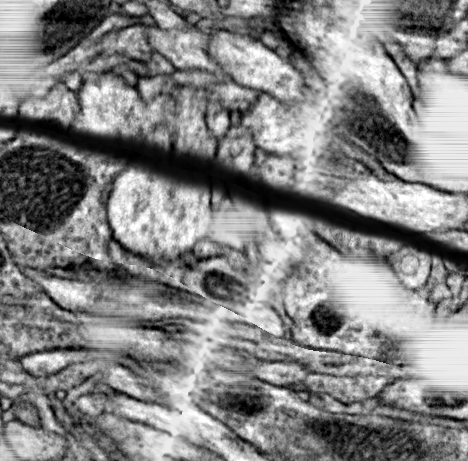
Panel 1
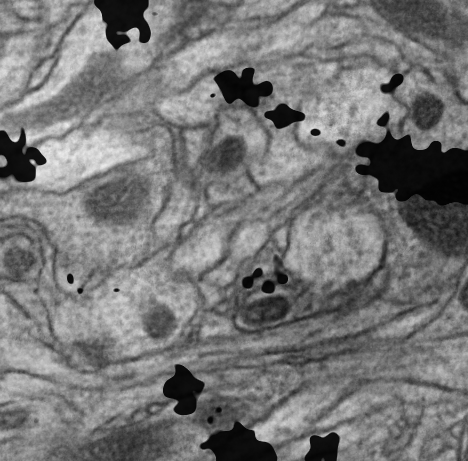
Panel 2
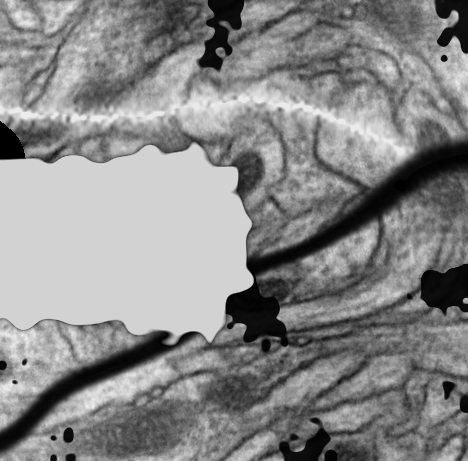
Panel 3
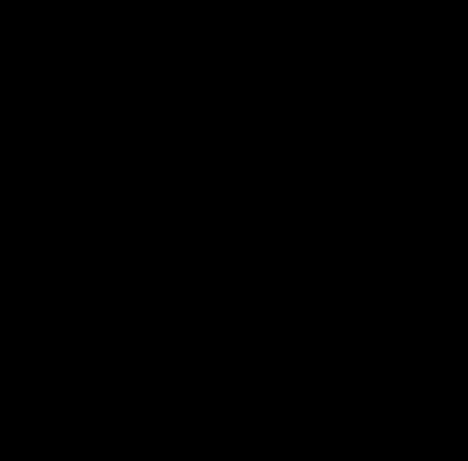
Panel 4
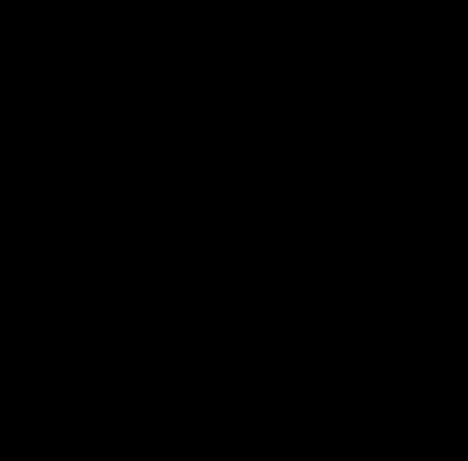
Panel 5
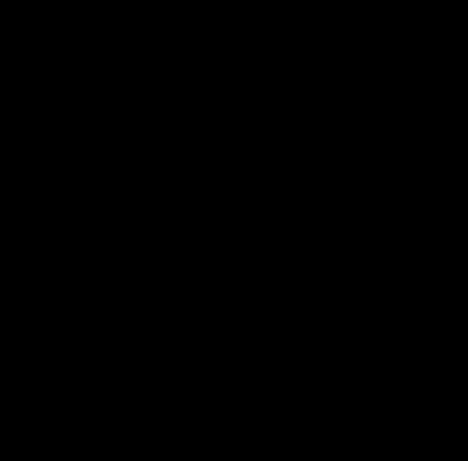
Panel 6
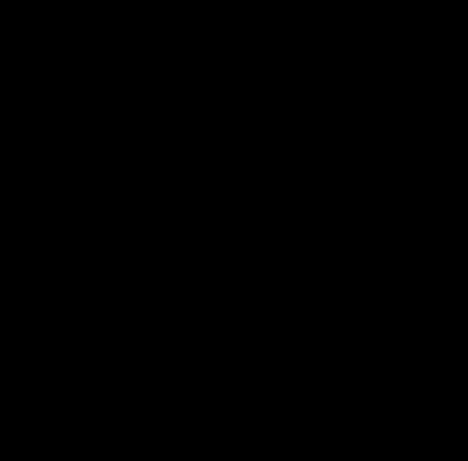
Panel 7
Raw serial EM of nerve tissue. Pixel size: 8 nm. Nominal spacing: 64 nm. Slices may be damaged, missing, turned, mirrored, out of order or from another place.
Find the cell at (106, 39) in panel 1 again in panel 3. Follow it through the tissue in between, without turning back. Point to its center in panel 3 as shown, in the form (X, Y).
(326, 41)

